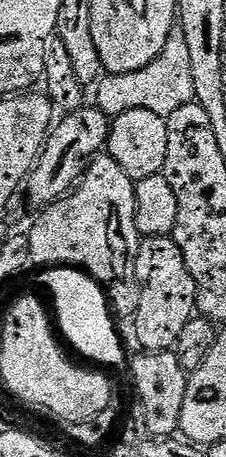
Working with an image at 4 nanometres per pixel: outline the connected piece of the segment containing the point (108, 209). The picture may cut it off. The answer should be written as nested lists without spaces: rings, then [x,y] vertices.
[[[101,153],[88,164],[74,190],[57,203],[43,208],[37,214],[40,216],[37,217],[36,224],[26,231],[33,264],[41,263],[39,266],[44,269],[63,265],[65,268],[79,268],[87,272],[97,283],[107,285],[107,300],[117,316],[135,316],[140,300],[140,286],[136,280],[136,254],[142,236],[138,233],[134,221],[135,188],[134,180],[126,173],[122,173],[122,165],[118,165],[118,161],[114,161],[111,155]]]

